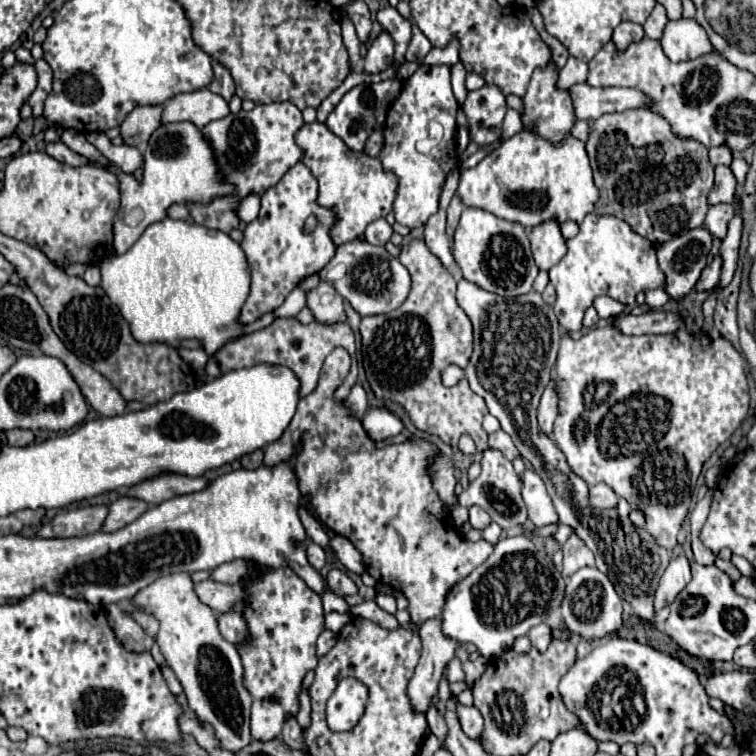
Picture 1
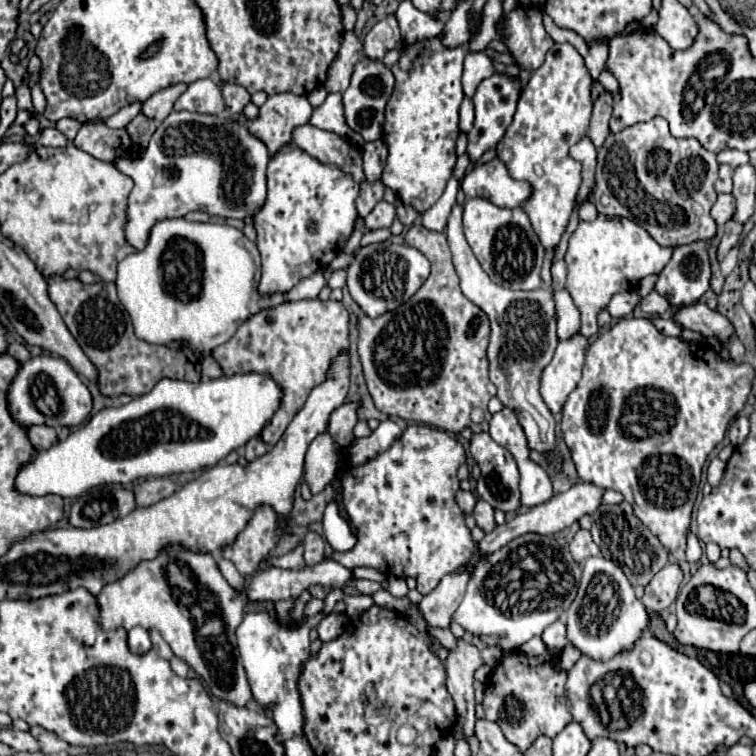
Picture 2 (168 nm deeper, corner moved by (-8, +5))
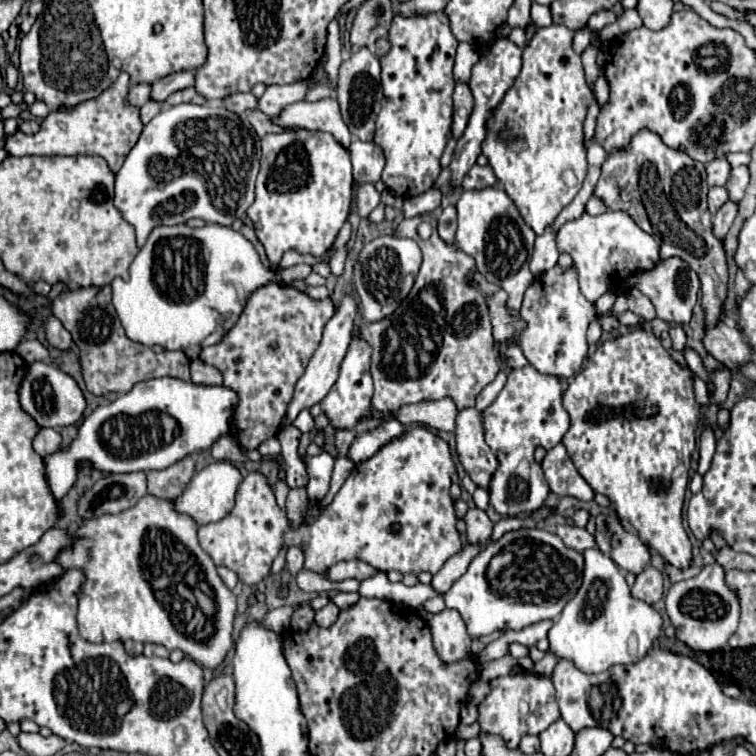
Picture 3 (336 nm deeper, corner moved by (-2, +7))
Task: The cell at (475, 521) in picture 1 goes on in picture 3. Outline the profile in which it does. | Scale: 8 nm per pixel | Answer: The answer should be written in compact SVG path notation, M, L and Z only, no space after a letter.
M468 509L466 517L466 537L468 537L468 543L470 545L482 545L482 543L488 543L490 537L492 537L492 527L494 523L488 519L488 515L482 511L482 509Z

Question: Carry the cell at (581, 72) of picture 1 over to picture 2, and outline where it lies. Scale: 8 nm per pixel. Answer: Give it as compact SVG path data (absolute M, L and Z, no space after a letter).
M606 43L590 47L588 55L584 57L584 63L586 63L586 67L588 67L588 71L594 79L598 79L598 75L602 73L602 69L606 65L606 59L608 59L608 45Z

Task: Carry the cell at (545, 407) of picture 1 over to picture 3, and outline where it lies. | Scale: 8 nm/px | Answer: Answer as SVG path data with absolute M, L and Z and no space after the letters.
M554 265L550 271L538 275L524 293L520 317L526 321L526 327L518 337L518 345L522 347L530 365L540 373L572 377L582 369L588 355L586 329L596 315L596 305L582 297L578 289L578 273L574 265L568 269Z

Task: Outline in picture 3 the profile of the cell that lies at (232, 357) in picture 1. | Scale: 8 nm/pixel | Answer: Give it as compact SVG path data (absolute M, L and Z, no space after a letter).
M270 283L250 295L238 323L220 343L202 349L200 359L216 367L224 377L224 385L238 395L230 433L242 449L258 449L262 441L280 433L294 385L302 377L332 315L334 303L330 297L316 301L292 285Z

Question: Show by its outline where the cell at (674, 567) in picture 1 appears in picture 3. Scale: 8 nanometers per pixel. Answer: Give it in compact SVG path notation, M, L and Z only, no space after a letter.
M646 567L642 573L636 575L636 583L632 585L632 595L636 599L646 601L648 605L654 605L662 599L662 591L664 591L664 579L662 579L662 571L654 569L654 567Z

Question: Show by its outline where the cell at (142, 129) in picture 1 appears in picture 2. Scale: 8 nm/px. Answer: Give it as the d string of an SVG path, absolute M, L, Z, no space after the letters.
M178 83L178 85L172 85L168 89L154 93L148 101L142 103L142 115L146 115L148 119L154 119L154 121L164 121L172 113L176 99L186 91L186 87L188 85Z

